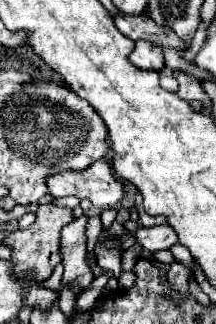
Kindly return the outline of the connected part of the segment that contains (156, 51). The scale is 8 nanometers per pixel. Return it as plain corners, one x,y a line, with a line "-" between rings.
138,40
136,42
136,48
132,50
130,60
132,60
134,66
144,68
144,70
148,70
148,68
162,70
162,66
164,66
162,48
154,42
148,42
148,40

